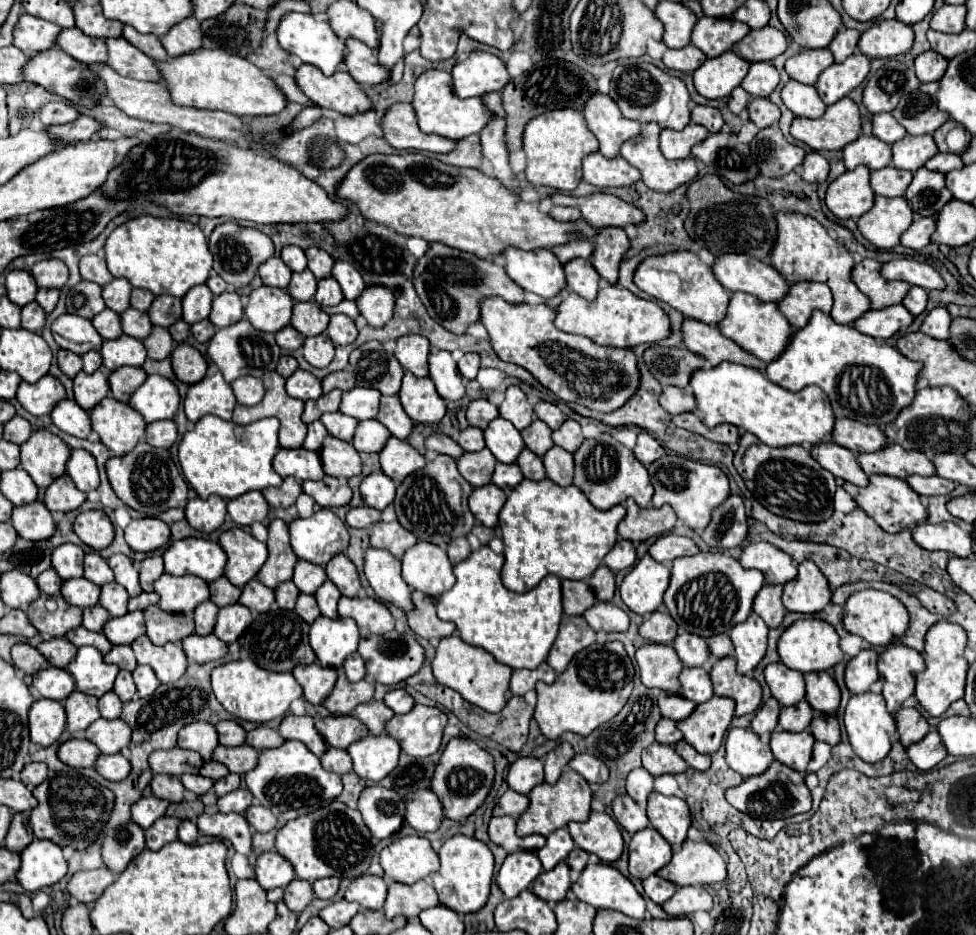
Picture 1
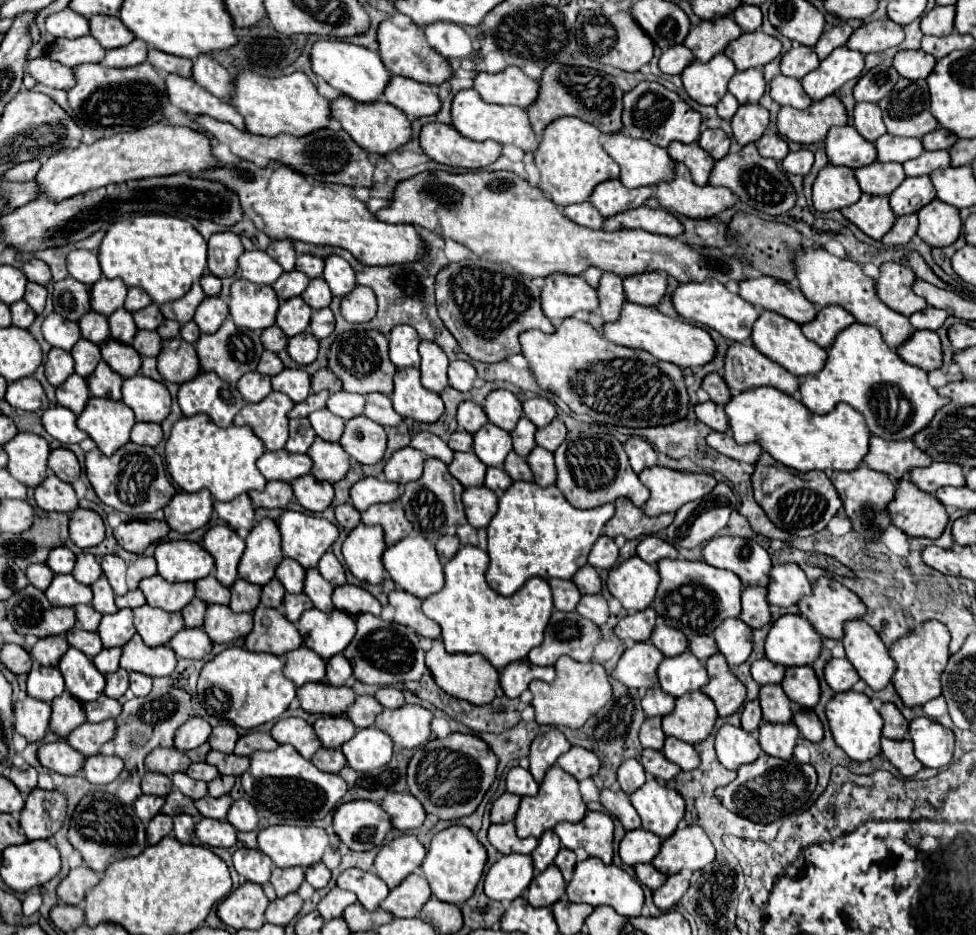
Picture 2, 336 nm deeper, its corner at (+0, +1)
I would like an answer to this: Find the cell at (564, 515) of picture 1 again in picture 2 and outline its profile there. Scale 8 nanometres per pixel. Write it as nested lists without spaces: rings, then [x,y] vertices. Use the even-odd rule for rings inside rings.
[[[515,481],[499,499],[499,509],[487,525],[489,567],[485,579],[499,595],[513,595],[529,577],[571,579],[587,563],[591,545],[601,535],[605,523],[613,517],[615,505],[607,503],[595,509],[577,509],[569,505],[555,487],[539,487],[527,481]]]

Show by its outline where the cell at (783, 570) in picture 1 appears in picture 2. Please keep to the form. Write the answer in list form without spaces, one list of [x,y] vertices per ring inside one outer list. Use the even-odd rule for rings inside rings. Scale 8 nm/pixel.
[[[719,535],[707,541],[701,555],[707,565],[733,571],[745,587],[769,583],[771,559],[755,539]]]

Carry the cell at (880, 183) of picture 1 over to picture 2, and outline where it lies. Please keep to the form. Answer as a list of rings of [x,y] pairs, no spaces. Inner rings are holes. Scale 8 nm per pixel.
[[[871,163],[855,169],[855,179],[863,193],[869,195],[891,195],[895,187],[905,179],[903,165],[899,163]]]

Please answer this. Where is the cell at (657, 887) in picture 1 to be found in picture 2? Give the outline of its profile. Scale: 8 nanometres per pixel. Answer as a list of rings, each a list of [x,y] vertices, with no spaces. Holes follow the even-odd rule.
[[[637,863],[635,865],[635,873],[637,873],[637,879],[647,885],[651,891],[655,891],[657,887],[661,887],[665,883],[665,875],[661,871],[657,871],[651,863]]]

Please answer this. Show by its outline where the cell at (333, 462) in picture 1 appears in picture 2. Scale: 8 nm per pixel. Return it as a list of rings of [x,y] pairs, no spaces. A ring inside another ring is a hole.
[[[319,437],[309,447],[307,455],[313,459],[311,475],[319,481],[337,483],[351,467],[351,457],[339,443],[325,443]]]

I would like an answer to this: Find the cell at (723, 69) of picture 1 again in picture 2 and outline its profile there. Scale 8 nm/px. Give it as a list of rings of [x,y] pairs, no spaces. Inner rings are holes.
[[[717,55],[707,63],[693,61],[683,73],[683,87],[687,95],[701,105],[717,105],[727,93],[727,83],[735,73],[735,65],[727,55]]]

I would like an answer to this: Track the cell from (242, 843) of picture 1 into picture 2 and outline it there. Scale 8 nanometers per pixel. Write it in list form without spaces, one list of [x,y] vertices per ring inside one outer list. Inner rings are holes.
[[[203,819],[195,827],[195,835],[207,847],[231,847],[235,843],[235,827],[225,819]]]

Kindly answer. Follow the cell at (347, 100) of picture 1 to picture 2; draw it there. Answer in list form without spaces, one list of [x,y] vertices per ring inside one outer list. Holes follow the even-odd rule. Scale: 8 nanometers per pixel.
[[[341,95],[337,101],[333,101],[331,115],[333,115],[333,119],[337,119],[341,123],[341,127],[351,135],[351,139],[359,147],[363,147],[365,151],[375,153],[375,155],[393,153],[413,139],[411,121],[407,119],[407,115],[383,101],[377,101],[375,105],[359,105],[357,101],[351,101],[349,97]]]

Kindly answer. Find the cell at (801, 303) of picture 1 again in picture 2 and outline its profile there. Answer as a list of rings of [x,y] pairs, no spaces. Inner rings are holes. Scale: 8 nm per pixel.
[[[827,307],[819,311],[819,317],[815,317],[815,321],[811,321],[811,325],[801,327],[803,335],[821,345],[823,349],[829,349],[835,341],[835,337],[839,335],[841,329],[847,329],[849,325],[855,323],[855,317],[847,311],[843,311],[841,307]]]

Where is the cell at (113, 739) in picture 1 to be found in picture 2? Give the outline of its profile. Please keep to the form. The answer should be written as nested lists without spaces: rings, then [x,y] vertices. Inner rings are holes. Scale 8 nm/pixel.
[[[101,721],[101,723],[83,723],[79,729],[75,729],[69,737],[67,743],[83,753],[85,757],[97,755],[99,747],[107,741],[111,741],[115,735],[115,721]]]

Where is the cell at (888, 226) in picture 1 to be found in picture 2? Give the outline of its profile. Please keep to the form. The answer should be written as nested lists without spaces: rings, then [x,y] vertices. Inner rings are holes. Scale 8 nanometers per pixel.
[[[861,195],[861,199],[851,205],[843,207],[841,213],[857,225],[865,235],[871,239],[881,239],[895,223],[895,213],[891,213],[891,207],[887,205],[887,197],[875,197],[875,195]]]

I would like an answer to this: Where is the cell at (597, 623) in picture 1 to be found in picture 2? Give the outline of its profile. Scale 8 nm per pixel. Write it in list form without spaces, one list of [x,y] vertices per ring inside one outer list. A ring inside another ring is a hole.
[[[583,595],[579,605],[577,605],[577,613],[581,617],[591,619],[595,625],[603,625],[609,619],[609,607],[607,601],[603,599],[603,595]]]

